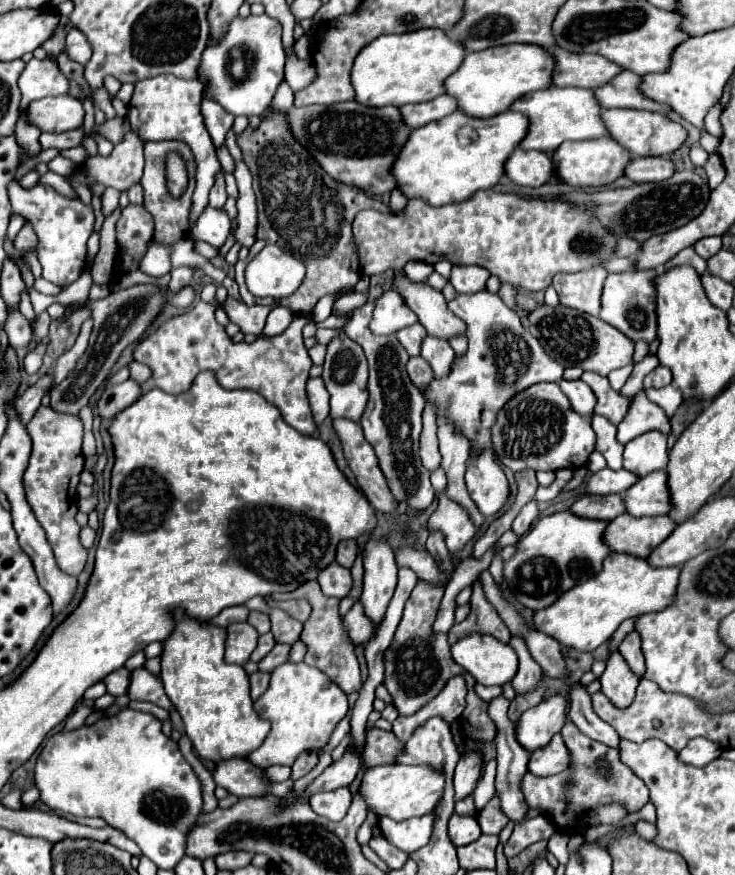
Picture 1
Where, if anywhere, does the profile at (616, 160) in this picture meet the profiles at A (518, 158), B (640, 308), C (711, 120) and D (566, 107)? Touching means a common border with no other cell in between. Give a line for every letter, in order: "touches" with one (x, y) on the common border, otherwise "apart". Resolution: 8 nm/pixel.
A: touches (553, 165)
B: apart
C: apart
D: touches (578, 140)

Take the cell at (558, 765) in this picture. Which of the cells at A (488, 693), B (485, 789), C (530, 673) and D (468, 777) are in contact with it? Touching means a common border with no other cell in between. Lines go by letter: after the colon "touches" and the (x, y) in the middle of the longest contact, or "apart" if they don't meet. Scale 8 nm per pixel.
A: apart
B: apart
C: apart
D: apart

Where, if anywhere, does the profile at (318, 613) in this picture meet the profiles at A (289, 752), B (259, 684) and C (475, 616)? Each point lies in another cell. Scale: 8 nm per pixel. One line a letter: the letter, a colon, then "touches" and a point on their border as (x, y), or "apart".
A: touches (326, 675)
B: apart
C: apart

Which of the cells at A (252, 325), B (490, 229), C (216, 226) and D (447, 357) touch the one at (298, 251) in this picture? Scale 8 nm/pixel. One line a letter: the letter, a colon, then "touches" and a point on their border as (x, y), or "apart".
A: touches (257, 304)
B: touches (353, 235)
C: apart
D: apart

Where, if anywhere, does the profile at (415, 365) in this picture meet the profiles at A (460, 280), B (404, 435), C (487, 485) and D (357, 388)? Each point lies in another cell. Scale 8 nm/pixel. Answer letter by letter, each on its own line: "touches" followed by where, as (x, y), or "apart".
A: apart
B: touches (409, 377)
C: touches (428, 384)
D: apart

